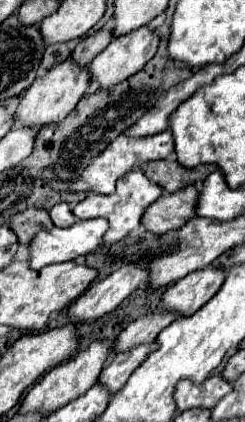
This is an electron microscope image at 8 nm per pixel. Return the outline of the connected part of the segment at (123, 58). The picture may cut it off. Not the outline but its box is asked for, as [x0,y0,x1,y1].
[89,26,161,88]

